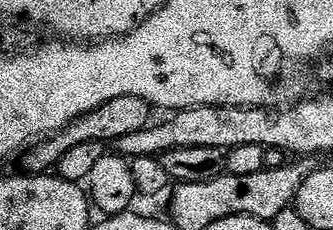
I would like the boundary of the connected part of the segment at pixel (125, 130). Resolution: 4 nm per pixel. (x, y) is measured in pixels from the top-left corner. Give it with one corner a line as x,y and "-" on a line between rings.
135,96
112,98
112,102
104,102
104,106
96,106
96,110
76,118
66,128
55,132
53,136
37,141
25,153
25,156
27,155
25,171
30,174
49,173
60,162
62,155
68,150
72,150
72,146
84,146
84,142
93,140
113,142
126,134
135,134
136,131
140,131
141,128
147,127
151,123
150,112
152,113
152,106
144,98

